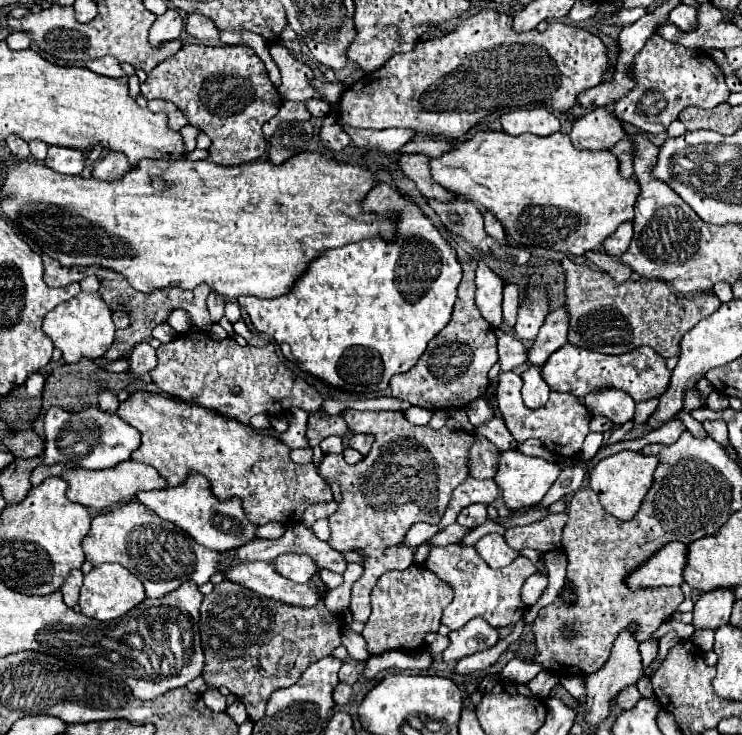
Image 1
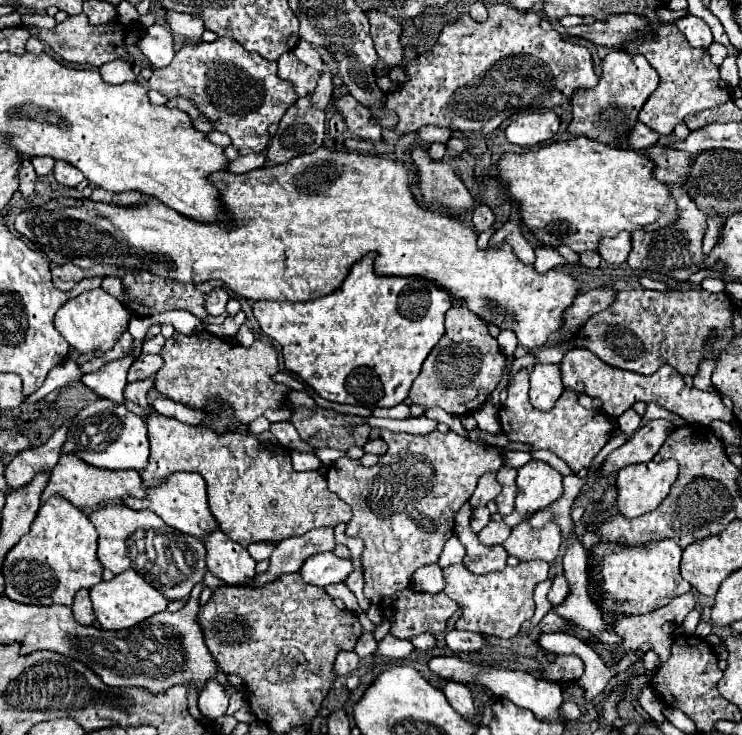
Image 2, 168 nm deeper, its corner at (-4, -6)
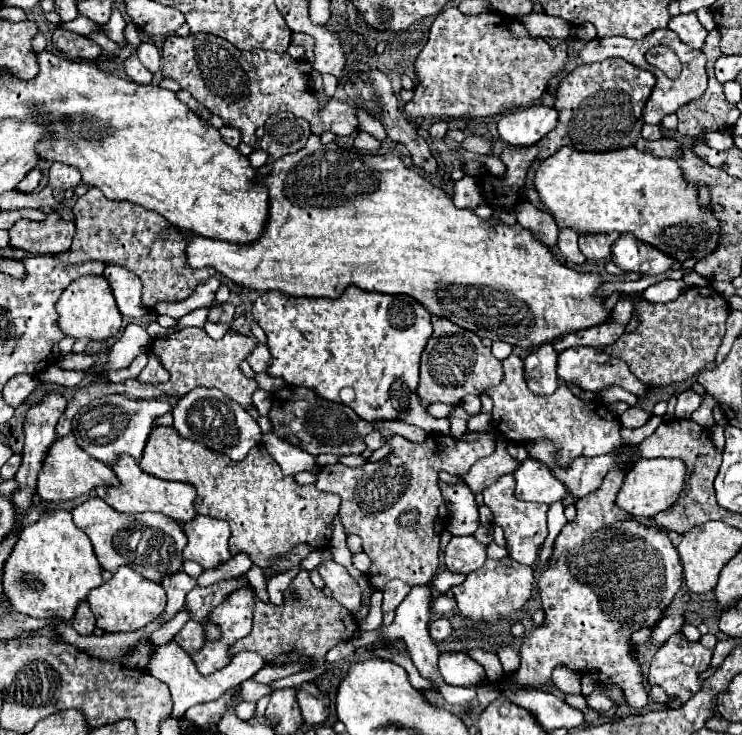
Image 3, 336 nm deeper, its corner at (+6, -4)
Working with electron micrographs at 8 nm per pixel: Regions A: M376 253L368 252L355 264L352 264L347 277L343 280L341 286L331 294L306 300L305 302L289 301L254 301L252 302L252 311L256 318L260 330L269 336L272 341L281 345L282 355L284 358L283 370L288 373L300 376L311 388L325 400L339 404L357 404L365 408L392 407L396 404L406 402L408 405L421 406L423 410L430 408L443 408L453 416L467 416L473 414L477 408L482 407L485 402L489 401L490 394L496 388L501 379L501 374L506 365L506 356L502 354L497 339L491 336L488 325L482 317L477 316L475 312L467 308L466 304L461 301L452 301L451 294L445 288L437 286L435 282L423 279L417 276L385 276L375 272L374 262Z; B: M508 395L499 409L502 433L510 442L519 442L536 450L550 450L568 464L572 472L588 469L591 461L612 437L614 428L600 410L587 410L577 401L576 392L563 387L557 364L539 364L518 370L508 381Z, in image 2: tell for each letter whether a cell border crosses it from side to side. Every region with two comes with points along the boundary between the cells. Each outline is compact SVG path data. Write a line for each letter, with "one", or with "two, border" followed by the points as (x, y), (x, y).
A: two, border (453, 302), (445, 312), (444, 331), (422, 362), (420, 371), (412, 382), (405, 401)
B: two, border (529, 370), (528, 400), (538, 409), (550, 409), (564, 389)

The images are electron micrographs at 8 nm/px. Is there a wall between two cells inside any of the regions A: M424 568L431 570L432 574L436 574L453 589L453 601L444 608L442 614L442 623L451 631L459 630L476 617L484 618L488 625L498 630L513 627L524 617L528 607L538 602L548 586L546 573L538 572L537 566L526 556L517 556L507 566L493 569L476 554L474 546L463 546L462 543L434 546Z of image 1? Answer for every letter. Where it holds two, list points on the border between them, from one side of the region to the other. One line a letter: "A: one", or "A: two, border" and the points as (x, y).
A: two, border (537, 572), (533, 573), (521, 586), (521, 599), (528, 606)

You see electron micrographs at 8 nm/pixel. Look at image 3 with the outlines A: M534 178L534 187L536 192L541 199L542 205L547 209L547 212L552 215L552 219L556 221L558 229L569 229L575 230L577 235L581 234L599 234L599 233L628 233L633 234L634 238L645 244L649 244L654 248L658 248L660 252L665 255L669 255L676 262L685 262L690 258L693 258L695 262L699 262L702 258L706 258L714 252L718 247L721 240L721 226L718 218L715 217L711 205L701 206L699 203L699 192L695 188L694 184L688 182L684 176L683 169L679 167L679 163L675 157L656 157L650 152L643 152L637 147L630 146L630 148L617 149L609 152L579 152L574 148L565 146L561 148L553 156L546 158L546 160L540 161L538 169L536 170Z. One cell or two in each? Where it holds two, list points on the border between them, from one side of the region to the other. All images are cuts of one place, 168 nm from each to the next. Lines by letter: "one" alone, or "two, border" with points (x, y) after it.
A: one

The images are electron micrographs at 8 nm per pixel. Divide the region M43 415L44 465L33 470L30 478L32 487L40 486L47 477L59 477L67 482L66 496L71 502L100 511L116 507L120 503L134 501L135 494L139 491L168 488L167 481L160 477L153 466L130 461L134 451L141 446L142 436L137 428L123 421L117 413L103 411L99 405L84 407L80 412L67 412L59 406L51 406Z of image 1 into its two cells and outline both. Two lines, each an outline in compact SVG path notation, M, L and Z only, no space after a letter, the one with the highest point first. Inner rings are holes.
M99 405L84 407L80 412L67 412L51 406L44 412L44 465L59 464L66 468L103 470L130 460L141 446L137 428L123 421L117 413L101 410Z
M126 460L111 468L103 470L88 470L66 468L62 465L42 465L35 468L31 474L32 487L40 486L47 477L59 477L67 482L66 496L71 502L76 502L87 508L97 510L108 510L120 503L126 503L135 500L135 494L139 491L161 490L167 487L167 481L160 477L159 472L153 469L153 466Z

